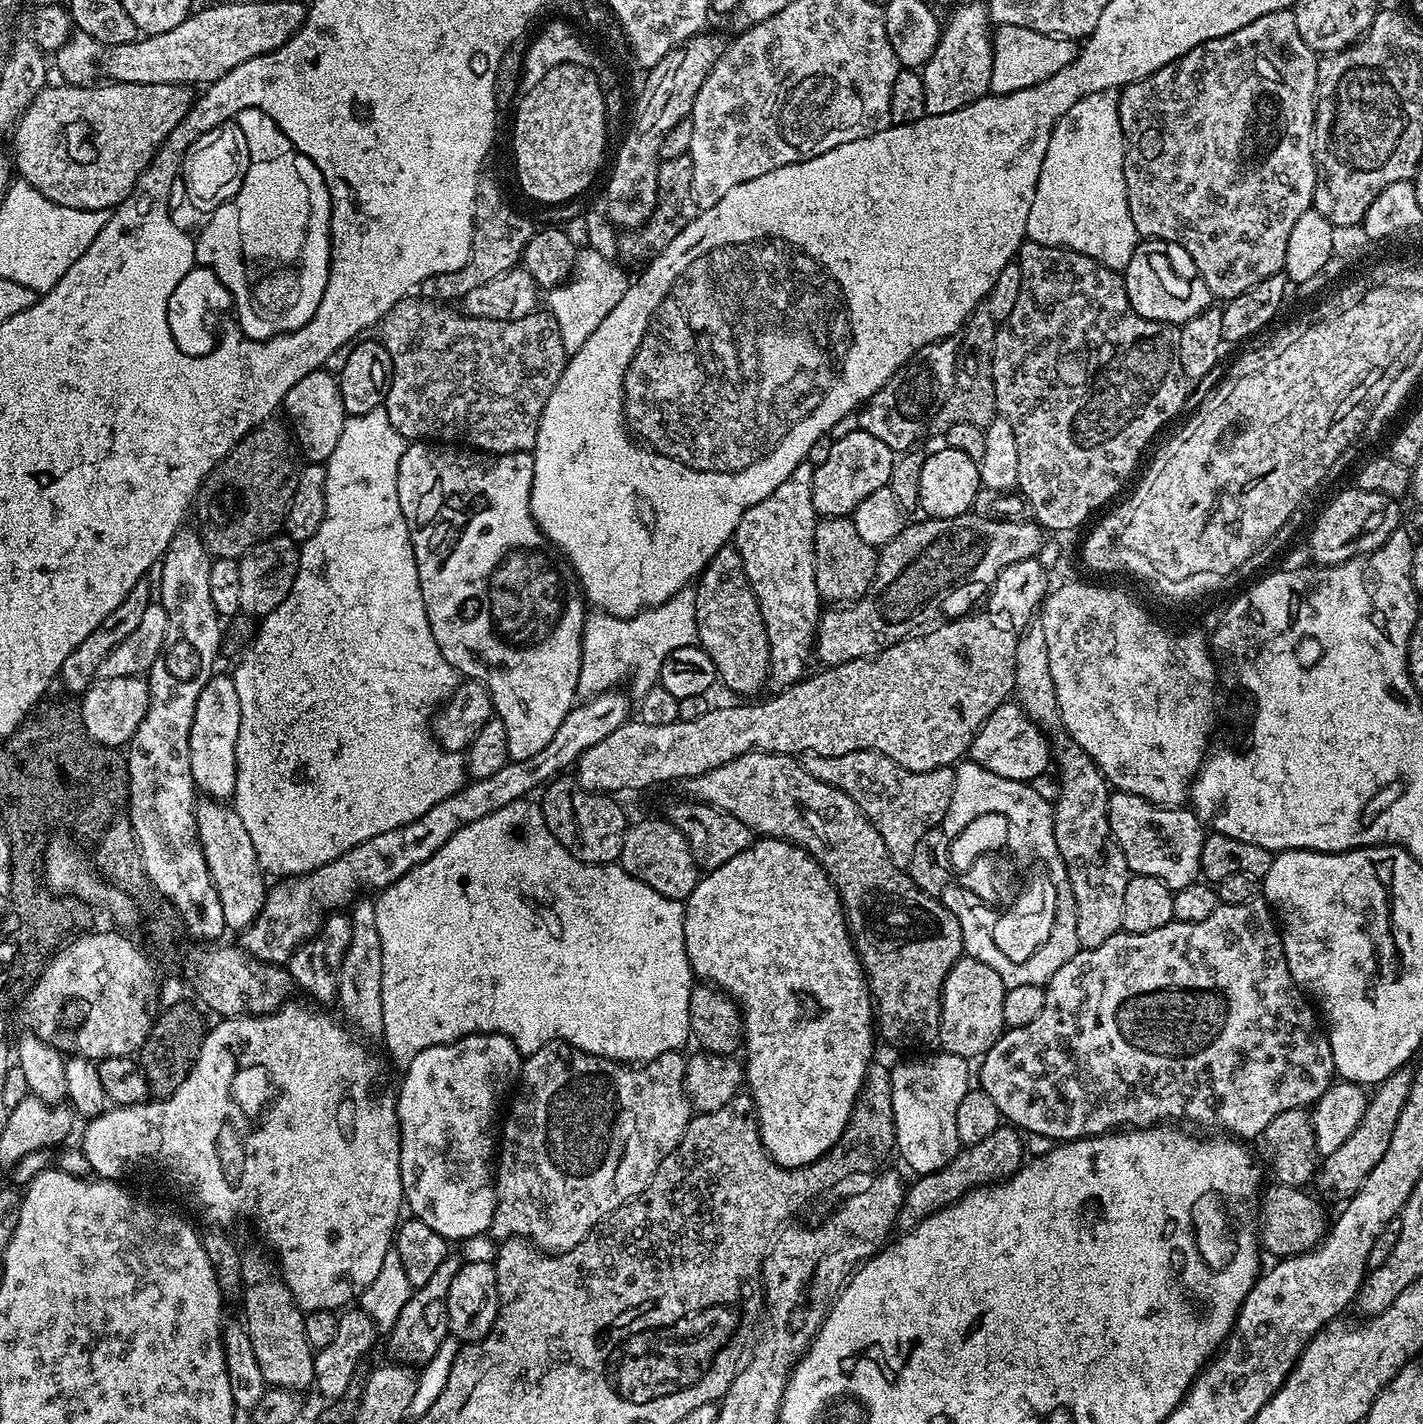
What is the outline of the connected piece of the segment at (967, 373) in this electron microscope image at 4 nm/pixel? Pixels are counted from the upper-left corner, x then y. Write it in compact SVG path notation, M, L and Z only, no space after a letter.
M981 302L968 315L968 321L964 323L958 336L954 386L946 402L942 402L940 409L932 415L931 431L943 434L946 430L950 430L950 426L958 426L958 422L970 422L970 426L985 429L990 421L997 419L994 378L992 377L992 355L997 327L998 321L994 318L994 314L990 314L990 306L987 302Z

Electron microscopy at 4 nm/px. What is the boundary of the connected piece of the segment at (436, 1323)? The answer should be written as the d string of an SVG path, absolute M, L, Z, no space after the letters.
M449 1254L438 1265L438 1270L434 1270L430 1282L426 1282L426 1286L415 1289L406 1302L406 1306L402 1306L402 1314L398 1314L398 1322L394 1322L392 1331L386 1336L388 1352L392 1355L389 1357L395 1363L409 1366L429 1364L434 1358L434 1354L438 1354L438 1346L442 1346L442 1342L449 1339L448 1295L450 1294L450 1282L454 1282L454 1274L458 1274L461 1263L461 1257Z

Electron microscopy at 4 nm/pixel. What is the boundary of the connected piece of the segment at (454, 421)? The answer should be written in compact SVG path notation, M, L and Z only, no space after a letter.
M432 298L412 299L397 300L395 306L388 309L388 313L385 314L378 328L381 332L379 335L382 337L382 343L386 346L392 363L392 381L388 384L388 394L384 398L382 407L387 410L394 430L398 430L398 434L408 442L455 442L457 445L467 446L477 452L494 456L505 456L511 452L531 452L536 446L538 422L542 418L542 410L558 378L563 374L566 363L566 353L562 346L560 331L551 316L547 311L537 310L513 320L483 320L460 310L455 312L452 309L455 307L445 306Z

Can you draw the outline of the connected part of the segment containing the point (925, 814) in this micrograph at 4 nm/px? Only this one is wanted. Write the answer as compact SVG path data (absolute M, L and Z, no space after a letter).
M858 750L837 756L806 752L802 763L811 776L842 790L842 794L856 803L884 839L888 857L897 870L907 870L910 866L914 846L918 846L926 830L943 825L950 806L950 794L954 794L954 771L951 767L911 772L881 752Z

